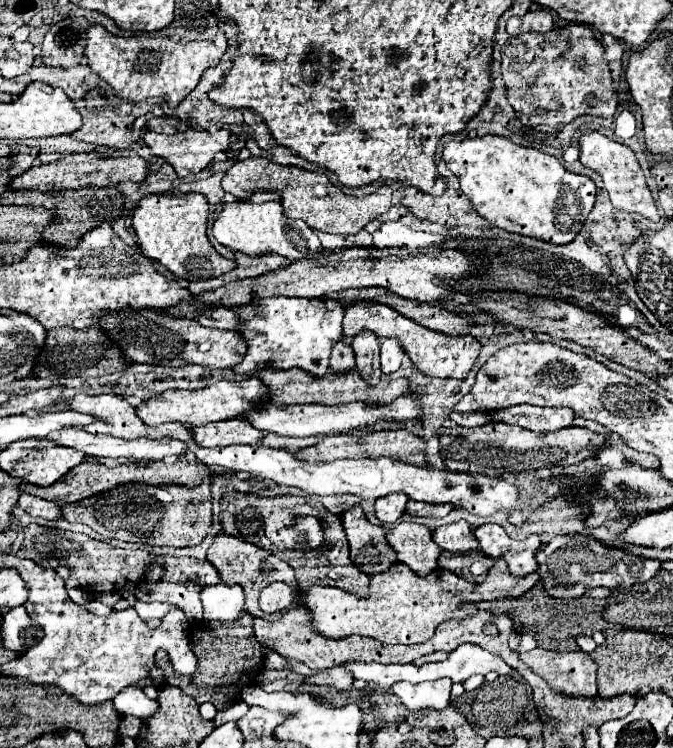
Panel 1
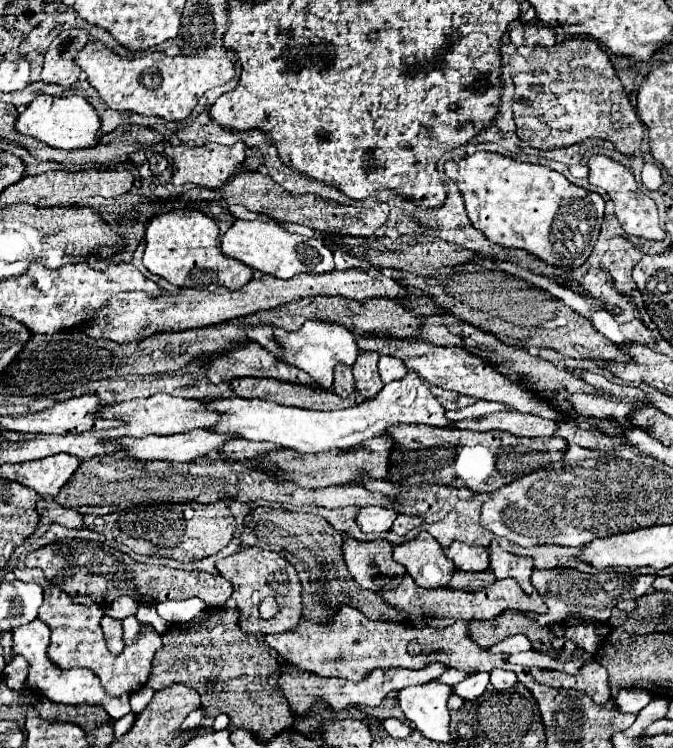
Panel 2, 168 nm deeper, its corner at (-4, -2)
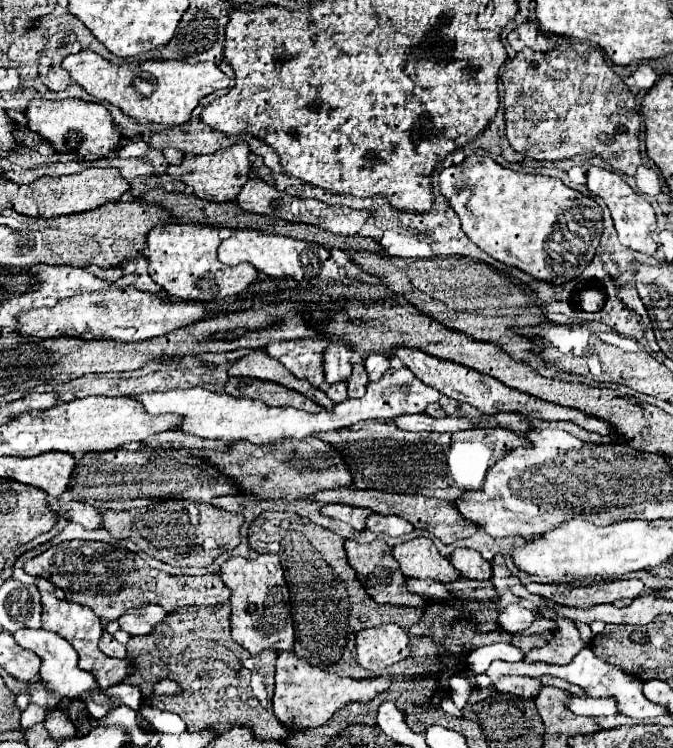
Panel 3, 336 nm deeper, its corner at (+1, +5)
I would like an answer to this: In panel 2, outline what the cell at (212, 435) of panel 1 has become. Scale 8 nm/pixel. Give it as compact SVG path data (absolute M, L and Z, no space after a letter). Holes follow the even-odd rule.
M190 430L186 434L172 436L146 436L146 438L126 438L120 444L126 448L120 456L134 456L138 460L172 460L190 462L194 458L206 456L218 450L226 440L234 436L216 434L210 430Z

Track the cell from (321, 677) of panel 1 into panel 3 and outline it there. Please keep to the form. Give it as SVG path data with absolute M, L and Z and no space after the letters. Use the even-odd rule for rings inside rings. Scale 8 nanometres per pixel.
M295 651L279 653L277 657L277 673L275 673L275 695L273 709L281 723L285 723L291 731L303 731L309 727L319 727L327 723L327 719L345 707L351 701L369 703L377 693L383 693L391 685L391 675L379 675L373 679L349 679L329 673L321 667L311 665L307 659L297 657Z

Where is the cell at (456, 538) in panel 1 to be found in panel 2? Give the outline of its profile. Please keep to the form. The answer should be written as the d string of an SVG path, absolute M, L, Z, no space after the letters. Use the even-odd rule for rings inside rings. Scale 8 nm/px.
M454 542L446 550L446 556L458 566L458 570L464 572L484 572L490 566L488 550L484 546L468 546L462 542Z

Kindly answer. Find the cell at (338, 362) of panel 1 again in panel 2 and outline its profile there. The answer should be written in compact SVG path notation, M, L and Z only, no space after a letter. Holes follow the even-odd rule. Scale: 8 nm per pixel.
M344 364L336 366L336 374L334 374L334 392L340 398L348 398L354 392L354 376L352 370Z

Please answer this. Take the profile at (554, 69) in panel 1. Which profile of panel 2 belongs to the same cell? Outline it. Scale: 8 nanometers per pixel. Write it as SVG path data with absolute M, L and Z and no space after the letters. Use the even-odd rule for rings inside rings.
M582 36L570 38L552 48L520 46L516 54L510 56L508 64L512 68L512 82L516 88L514 94L516 134L530 148L554 150L584 142L586 138L602 138L602 140L612 140L614 148L624 156L636 156L644 140L644 124L640 124L636 110L630 106L624 86L616 76L606 52L592 38L582 38Z

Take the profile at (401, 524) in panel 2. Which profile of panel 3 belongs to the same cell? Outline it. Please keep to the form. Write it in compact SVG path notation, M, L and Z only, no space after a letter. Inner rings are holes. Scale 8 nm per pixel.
M373 513L367 519L367 529L375 531L375 533L387 533L391 537L399 537L399 535L411 533L413 525L409 525L407 521L403 521L397 515L377 515L377 513Z

